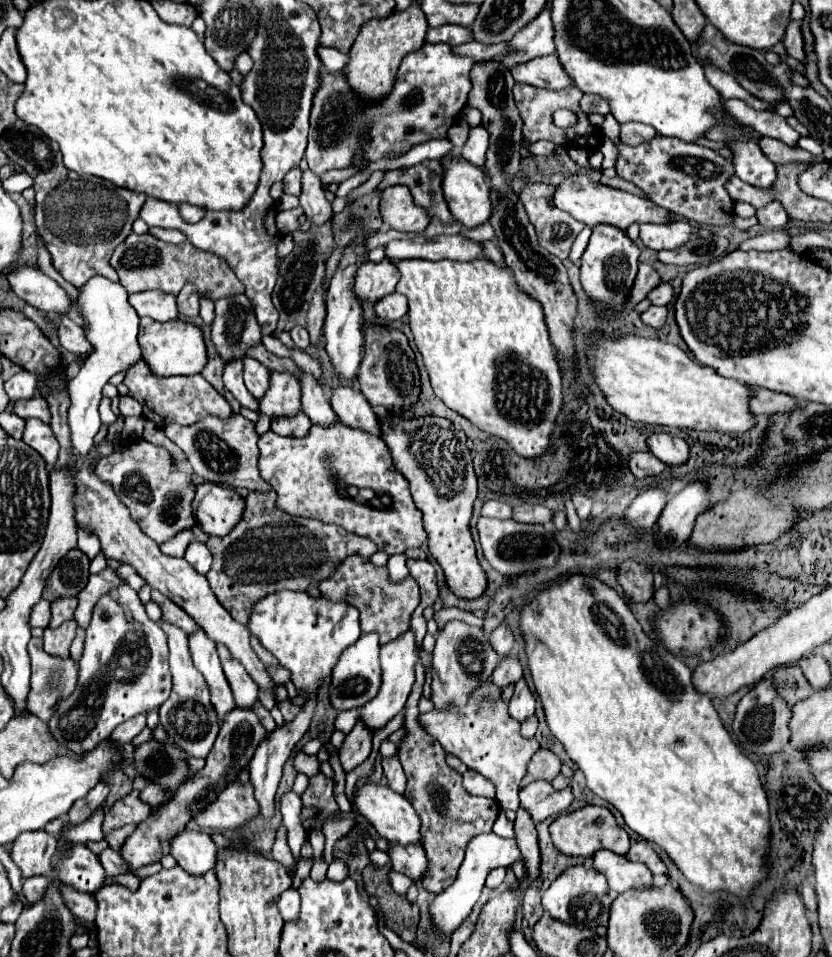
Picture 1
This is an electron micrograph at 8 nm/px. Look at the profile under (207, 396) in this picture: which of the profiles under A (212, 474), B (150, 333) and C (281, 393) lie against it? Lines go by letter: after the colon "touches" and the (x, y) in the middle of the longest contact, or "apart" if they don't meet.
A: touches (199, 420)
B: touches (166, 376)
C: apart

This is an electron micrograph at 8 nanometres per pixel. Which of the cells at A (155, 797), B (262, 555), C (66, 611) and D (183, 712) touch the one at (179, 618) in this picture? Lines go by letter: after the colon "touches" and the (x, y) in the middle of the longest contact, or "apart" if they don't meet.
A: apart
B: apart
C: apart
D: touches (177, 627)

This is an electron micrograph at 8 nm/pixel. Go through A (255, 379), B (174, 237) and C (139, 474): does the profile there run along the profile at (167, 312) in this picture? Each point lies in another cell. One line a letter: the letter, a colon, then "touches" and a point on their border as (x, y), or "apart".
A: apart
B: apart
C: apart

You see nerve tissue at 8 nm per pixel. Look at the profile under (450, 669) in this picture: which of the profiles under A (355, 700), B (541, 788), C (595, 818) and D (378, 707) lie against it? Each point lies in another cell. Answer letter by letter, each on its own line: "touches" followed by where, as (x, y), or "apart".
A: apart
B: apart
C: apart
D: apart

